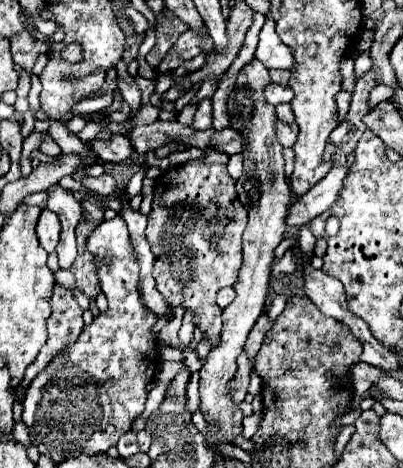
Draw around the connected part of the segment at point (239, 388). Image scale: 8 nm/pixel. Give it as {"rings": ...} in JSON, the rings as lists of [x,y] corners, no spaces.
{"rings":[[[243,351],[239,355],[239,369],[235,375],[235,383],[233,383],[233,401],[241,403],[247,395],[247,387],[249,387],[249,379],[251,379],[251,371],[253,371],[253,363],[249,359],[249,355]]]}

